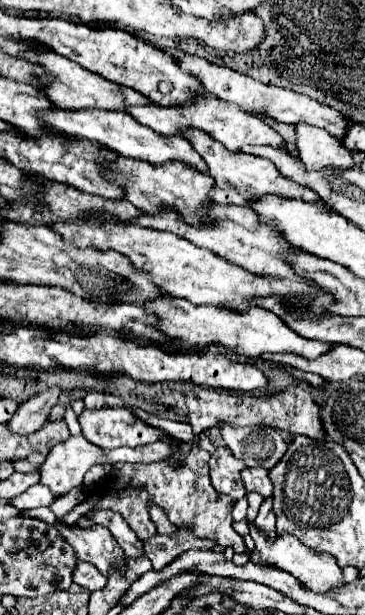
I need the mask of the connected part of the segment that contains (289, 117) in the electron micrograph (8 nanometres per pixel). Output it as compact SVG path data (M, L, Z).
M181 54L179 56L179 64L181 70L197 76L203 86L215 94L217 98L223 98L225 102L235 102L243 112L257 112L269 118L275 118L279 122L285 124L299 124L299 122L307 122L311 126L319 126L323 130L327 130L331 136L335 138L343 138L345 136L345 126L347 126L347 118L343 118L337 110L319 104L317 100L305 96L305 94L297 94L293 90L285 90L285 88L277 88L277 86L267 86L259 80L249 78L247 74L239 74L231 68L221 68L217 64L211 64L199 56L189 56L189 54Z

